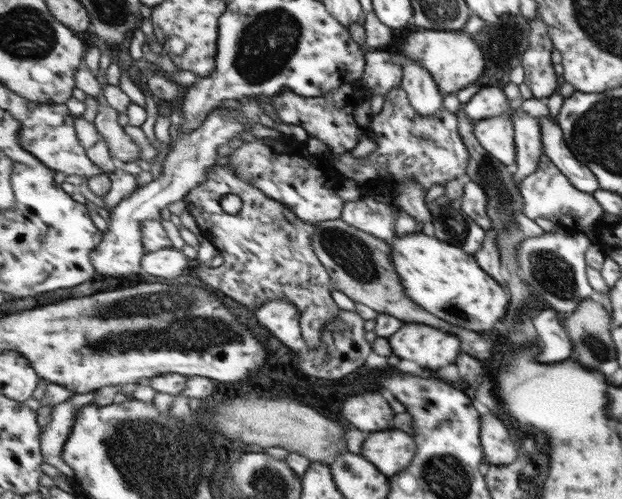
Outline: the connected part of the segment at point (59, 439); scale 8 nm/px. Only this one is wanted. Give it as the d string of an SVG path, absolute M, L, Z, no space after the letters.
M89 391L75 393L66 403L53 406L51 420L42 433L42 459L71 479L74 479L74 471L63 460L64 446L73 432L79 409L92 401L94 392Z

